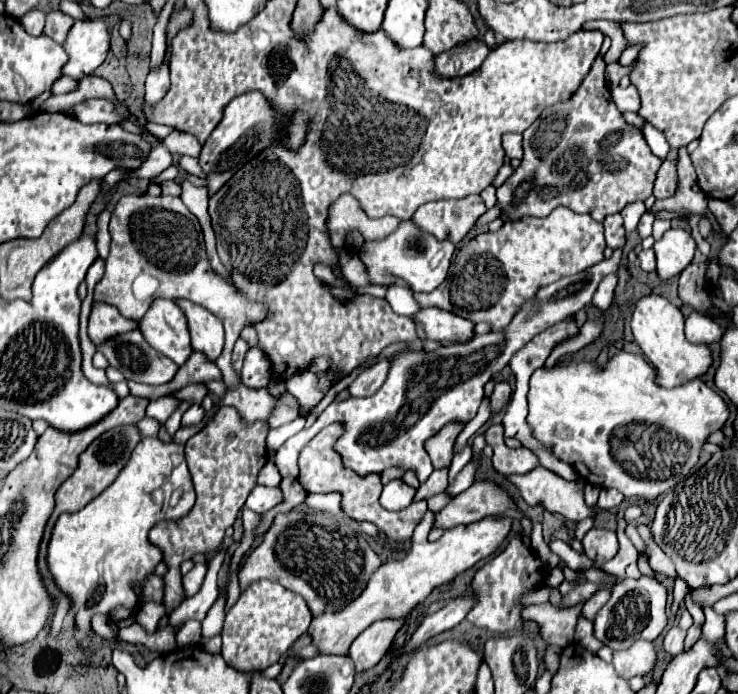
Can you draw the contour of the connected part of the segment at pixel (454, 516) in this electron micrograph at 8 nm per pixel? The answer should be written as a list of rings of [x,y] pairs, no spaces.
[[[476,482],[466,492],[454,496],[440,512],[434,516],[434,528],[452,528],[460,524],[472,524],[486,516],[502,514],[506,510],[516,510],[512,498],[506,490],[492,482]]]

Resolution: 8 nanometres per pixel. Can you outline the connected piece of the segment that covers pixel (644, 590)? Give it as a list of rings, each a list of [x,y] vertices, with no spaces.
[[[642,576],[640,580],[622,580],[616,584],[610,592],[610,600],[598,610],[594,618],[594,636],[608,648],[626,650],[632,646],[632,642],[644,638],[644,640],[656,640],[662,630],[668,624],[666,618],[666,588],[656,580]]]

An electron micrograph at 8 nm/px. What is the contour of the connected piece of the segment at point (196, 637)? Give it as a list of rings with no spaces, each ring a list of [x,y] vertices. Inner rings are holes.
[[[196,620],[187,621],[176,635],[176,641],[179,648],[197,645],[200,640],[201,622]]]

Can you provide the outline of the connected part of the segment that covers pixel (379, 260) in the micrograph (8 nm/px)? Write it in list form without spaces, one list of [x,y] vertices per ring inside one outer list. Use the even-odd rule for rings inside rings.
[[[402,220],[400,226],[392,234],[388,234],[388,238],[382,238],[380,242],[364,242],[358,256],[366,266],[370,284],[392,286],[394,280],[400,278],[400,280],[408,282],[408,286],[414,292],[432,292],[446,278],[450,260],[454,256],[454,244],[448,240],[444,240],[444,242],[436,240],[432,234],[420,230],[412,220]],[[440,250],[442,250],[442,260],[438,260],[434,264],[434,258]]]

